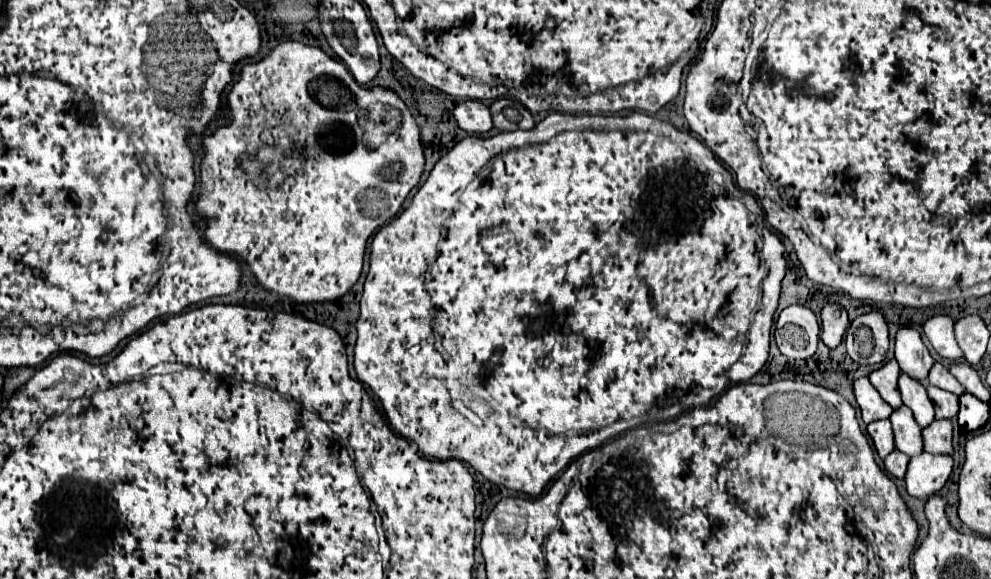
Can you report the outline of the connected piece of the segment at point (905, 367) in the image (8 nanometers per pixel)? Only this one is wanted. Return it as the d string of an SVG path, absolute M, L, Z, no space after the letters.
M900 328L896 334L896 348L894 348L896 360L904 374L910 378L922 382L926 380L934 358L930 356L926 344L922 342L922 336L914 328Z

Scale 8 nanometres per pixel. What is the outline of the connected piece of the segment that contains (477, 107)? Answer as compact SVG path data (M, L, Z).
M468 100L462 102L454 108L454 118L458 128L462 128L464 132L470 134L484 134L492 130L492 116L486 104L476 102L476 100Z

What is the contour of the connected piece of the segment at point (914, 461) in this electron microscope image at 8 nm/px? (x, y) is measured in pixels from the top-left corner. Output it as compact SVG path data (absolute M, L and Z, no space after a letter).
M922 452L910 458L904 482L910 496L928 498L944 488L950 474L952 474L950 456L932 456L928 452Z

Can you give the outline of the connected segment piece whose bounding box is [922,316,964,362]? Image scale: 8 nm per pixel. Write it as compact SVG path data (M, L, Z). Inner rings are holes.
M934 316L924 326L924 334L930 340L932 348L952 362L962 360L964 352L960 350L956 338L954 338L954 320L950 316Z

